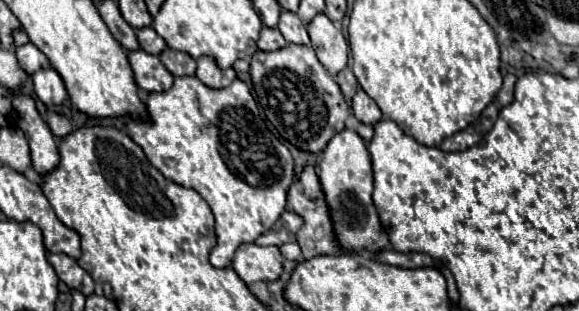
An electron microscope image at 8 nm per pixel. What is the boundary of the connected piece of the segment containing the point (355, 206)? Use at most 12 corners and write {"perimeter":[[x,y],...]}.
{"perimeter":[[351,129],[325,147],[319,179],[337,241],[387,247],[371,201],[373,169]]}

